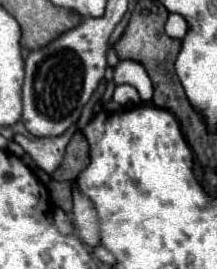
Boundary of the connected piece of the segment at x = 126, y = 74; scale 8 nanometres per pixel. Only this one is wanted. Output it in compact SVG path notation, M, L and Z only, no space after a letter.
M120 62L114 70L114 84L116 86L120 86L120 84L134 86L144 102L148 102L152 98L150 78L146 78L146 70L142 70L142 66L138 66L138 62Z

